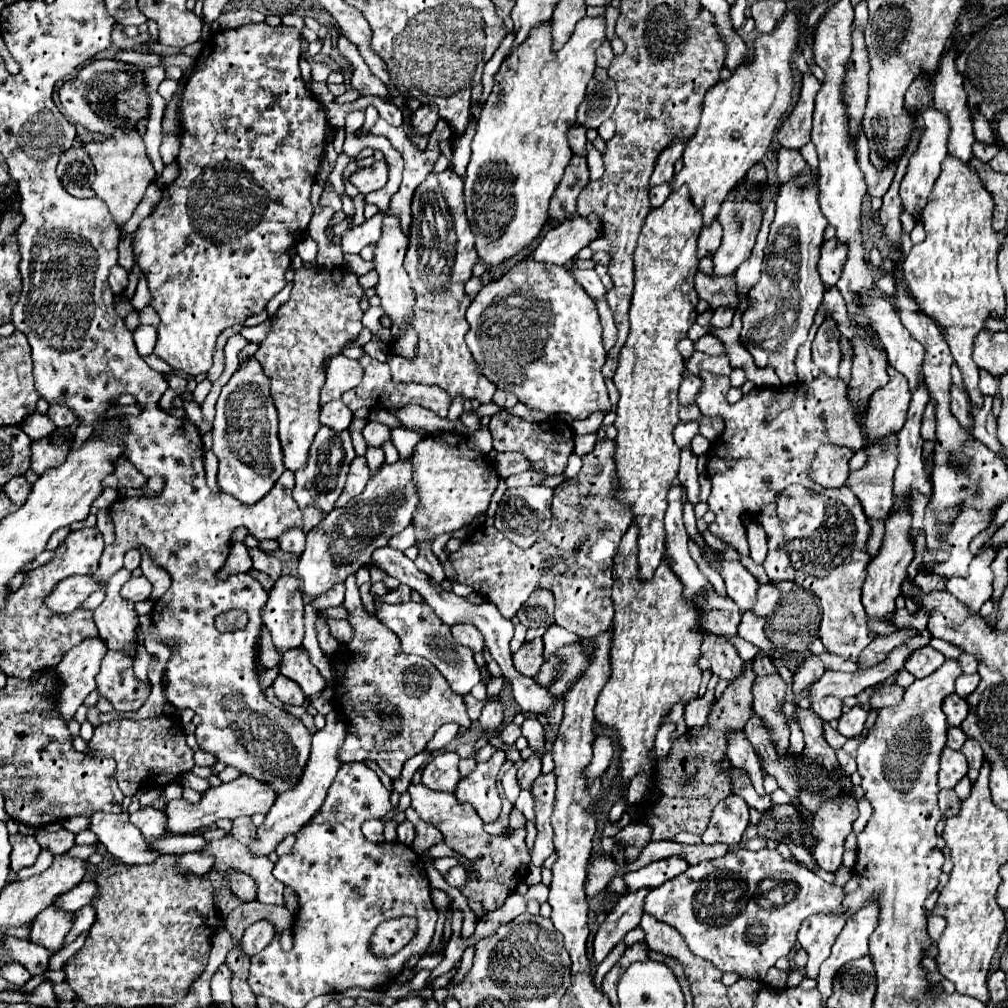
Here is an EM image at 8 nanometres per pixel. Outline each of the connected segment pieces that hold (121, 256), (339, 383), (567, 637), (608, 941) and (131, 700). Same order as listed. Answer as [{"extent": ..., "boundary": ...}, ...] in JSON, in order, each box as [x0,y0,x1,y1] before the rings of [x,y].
[{"extent":[118,233,134,271],"boundary":[[[134,233],[122,235],[122,237],[120,237],[120,243],[118,243],[118,263],[120,263],[126,271],[132,271],[132,267],[134,267],[132,237],[134,237]]]},{"extent":[320,355,364,403],"boundary":[[[336,355],[326,363],[326,385],[322,389],[320,403],[340,399],[342,393],[354,389],[358,381],[362,381],[364,369],[356,359],[348,359],[344,355]]]},{"extent":[544,625,578,659],"boundary":[[[558,625],[548,627],[548,631],[544,635],[544,659],[550,659],[562,645],[566,645],[570,641],[578,641],[578,635],[566,633],[564,629],[558,629]]]},{"extent":[594,887,652,963],"boundary":[[[652,887],[638,889],[634,893],[626,893],[618,899],[618,905],[602,921],[596,937],[594,937],[594,961],[602,963],[602,959],[614,949],[616,943],[624,939],[624,935],[638,927],[638,921],[644,913],[644,899],[652,891]]]},{"extent":[96,651,152,711],"boundary":[[[108,651],[96,675],[100,695],[104,695],[116,711],[138,711],[150,697],[152,685],[134,675],[132,659],[124,651]]]}]

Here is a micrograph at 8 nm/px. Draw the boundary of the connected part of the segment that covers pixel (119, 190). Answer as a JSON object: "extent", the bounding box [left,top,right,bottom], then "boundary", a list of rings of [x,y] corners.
{"extent":[82,127,156,227],"boundary":[[[116,127],[116,133],[110,139],[83,143],[82,146],[85,151],[88,151],[88,155],[96,167],[96,179],[92,183],[92,189],[108,205],[116,225],[122,227],[132,217],[136,205],[142,201],[146,187],[156,177],[152,161],[146,153],[146,145],[140,137],[138,129],[124,131],[124,127]]]}

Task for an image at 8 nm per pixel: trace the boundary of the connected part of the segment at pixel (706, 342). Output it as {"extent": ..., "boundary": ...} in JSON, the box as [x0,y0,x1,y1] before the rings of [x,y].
{"extent":[694,333,724,355],"boundary":[[[708,333],[694,343],[694,349],[696,351],[702,351],[706,355],[722,355],[724,353],[722,341],[718,341],[714,335],[708,335]]]}

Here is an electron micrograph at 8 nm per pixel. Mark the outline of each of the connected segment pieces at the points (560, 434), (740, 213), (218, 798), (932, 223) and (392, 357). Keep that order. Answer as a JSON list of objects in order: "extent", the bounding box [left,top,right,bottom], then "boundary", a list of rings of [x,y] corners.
[{"extent":[490,409,574,475],"boundary":[[[500,409],[498,413],[494,413],[490,417],[490,431],[494,437],[494,449],[498,453],[502,451],[516,451],[522,453],[526,457],[526,461],[530,463],[532,471],[540,471],[544,475],[562,475],[566,465],[568,465],[568,457],[574,451],[574,433],[568,425],[554,421],[554,419],[546,419],[540,423],[528,423],[504,409]]]},{"extent":[714,187,762,275],"boundary":[[[734,187],[726,195],[726,199],[722,203],[722,209],[720,209],[720,215],[718,215],[718,223],[724,229],[724,237],[722,237],[722,245],[714,253],[714,275],[734,273],[738,269],[738,265],[750,257],[750,251],[756,243],[756,235],[758,235],[758,229],[760,229],[762,205],[760,205],[760,199],[758,199],[758,195],[760,195],[758,187],[748,189],[742,199],[736,197],[736,191],[738,191],[738,187]]]},{"extent":[166,775,278,835],"boundary":[[[240,775],[236,781],[232,783],[224,783],[220,787],[210,787],[208,791],[204,791],[204,797],[198,805],[190,805],[184,799],[176,799],[170,801],[166,811],[168,817],[168,831],[170,833],[180,833],[180,835],[188,835],[188,833],[198,833],[200,829],[210,827],[216,819],[236,819],[242,815],[254,815],[254,813],[262,813],[266,815],[270,811],[270,807],[274,805],[278,793],[264,781],[258,781],[250,775]]]},{"extent":[902,157,1006,407],"boundary":[[[946,157],[942,163],[942,173],[928,197],[926,207],[922,209],[926,239],[920,245],[914,245],[910,249],[910,253],[906,255],[904,265],[902,265],[904,281],[906,281],[908,289],[912,291],[914,299],[918,301],[918,305],[922,305],[922,313],[932,317],[944,329],[942,331],[944,339],[950,345],[954,363],[962,371],[964,389],[970,397],[972,407],[982,407],[982,403],[984,403],[984,395],[978,387],[978,371],[980,369],[972,359],[974,339],[982,329],[986,329],[986,325],[984,325],[986,319],[990,319],[990,317],[1002,319],[1006,315],[1006,297],[1004,297],[1004,289],[998,281],[998,269],[996,269],[1000,237],[992,229],[992,209],[994,209],[992,197],[986,191],[986,187],[982,185],[982,181],[978,181],[978,175],[966,163],[962,163],[954,157]]]},{"extent":[388,169,497,403],"boundary":[[[452,169],[438,175],[430,173],[418,185],[418,191],[414,191],[410,247],[404,257],[404,269],[416,295],[410,327],[418,335],[418,345],[412,359],[398,357],[390,351],[388,365],[394,383],[436,385],[452,399],[462,396],[490,403],[497,387],[483,375],[464,341],[464,335],[468,333],[468,321],[464,315],[472,303],[464,291],[464,283],[472,277],[472,267],[478,263],[478,255],[474,249],[474,235],[464,215],[462,191],[462,179]]]}]

